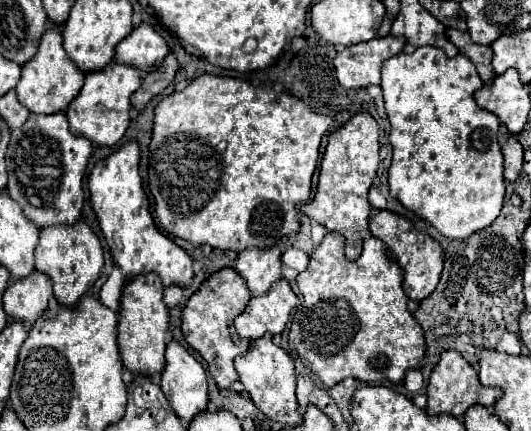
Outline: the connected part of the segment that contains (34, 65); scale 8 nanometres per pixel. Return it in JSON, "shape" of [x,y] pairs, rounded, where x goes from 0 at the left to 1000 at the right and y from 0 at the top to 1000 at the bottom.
{"shape":[[[98,53],[98,63],[90,63],[79,81],[68,128],[41,151],[41,179],[30,197],[34,234],[64,262],[105,262],[128,248],[128,234],[136,234],[136,225],[154,206],[154,197],[158,169],[147,160],[147,151],[139,151],[139,142],[121,118],[113,58]]]}

